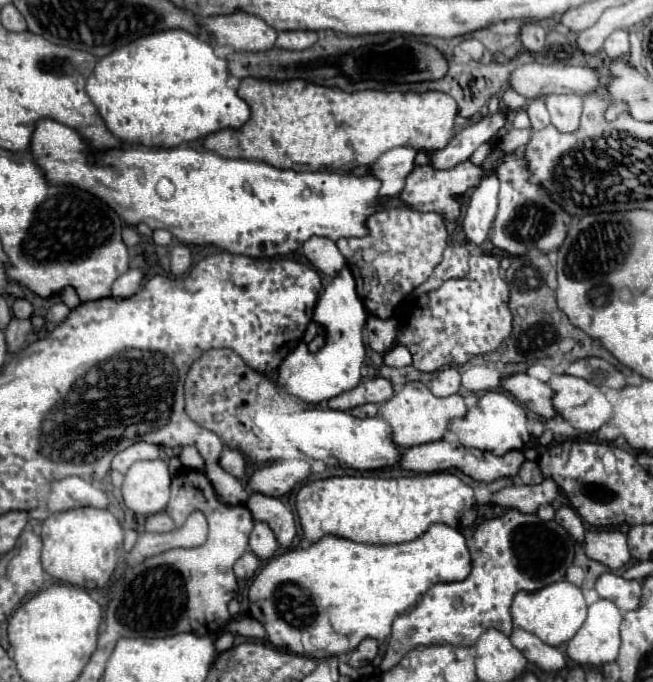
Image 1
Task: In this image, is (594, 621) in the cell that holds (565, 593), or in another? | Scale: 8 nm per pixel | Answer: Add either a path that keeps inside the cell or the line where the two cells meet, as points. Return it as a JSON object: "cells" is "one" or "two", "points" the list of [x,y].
{"cells":"two","points":[[577,632],[583,625],[583,622],[585,622],[585,616],[587,616],[587,604],[585,604],[583,594],[581,594],[581,588]]}

